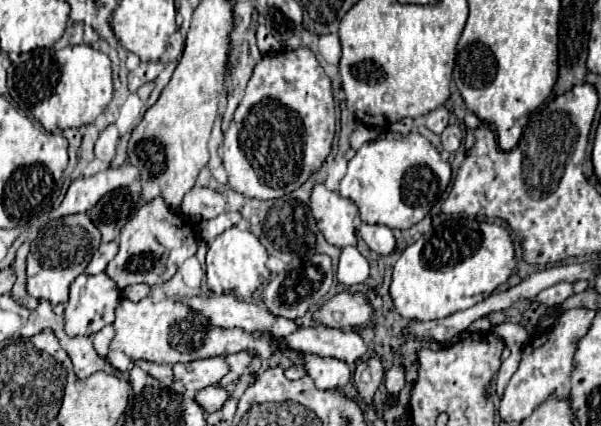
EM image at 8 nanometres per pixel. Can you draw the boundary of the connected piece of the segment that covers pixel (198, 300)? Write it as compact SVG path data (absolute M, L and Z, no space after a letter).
M199 295L199 297L191 297L185 301L191 309L197 309L199 313L203 313L205 317L209 317L209 321L217 327L237 327L237 329L243 329L247 333L253 333L253 331L261 331L265 337L271 337L271 339L285 339L289 333L295 333L299 329L299 325L291 319L285 319L285 317L277 317L273 315L263 303L245 303L245 301L239 301L237 297L233 295L221 295L221 297L205 297L205 295Z

